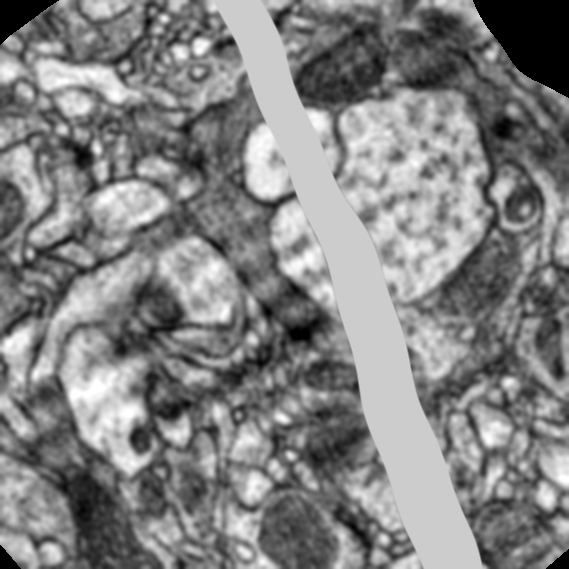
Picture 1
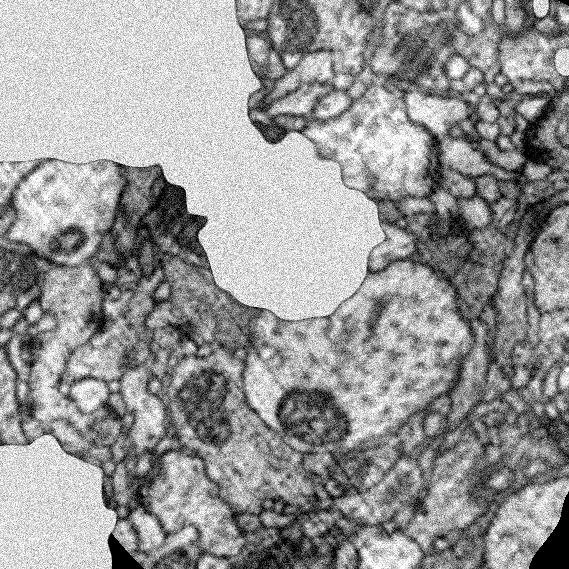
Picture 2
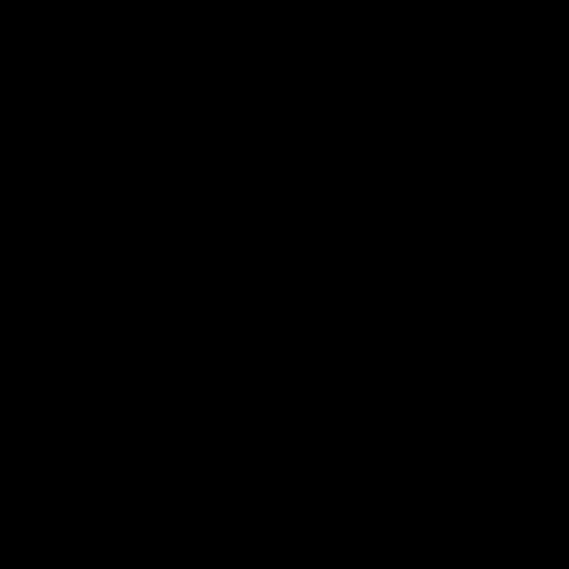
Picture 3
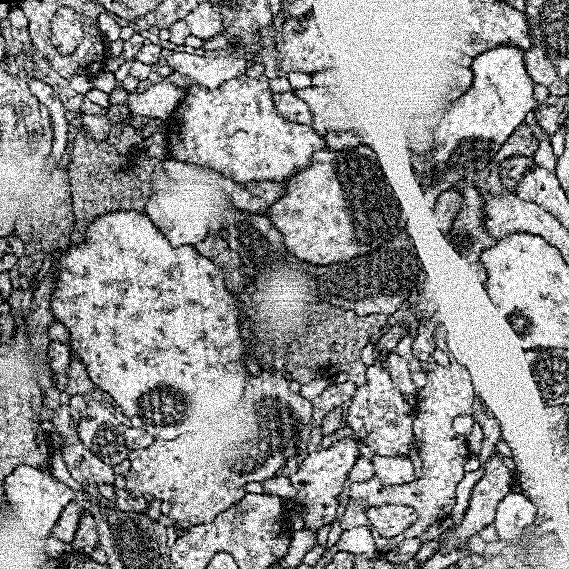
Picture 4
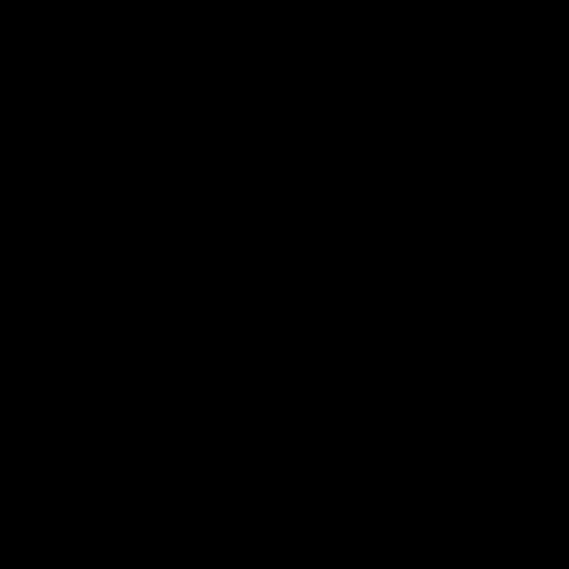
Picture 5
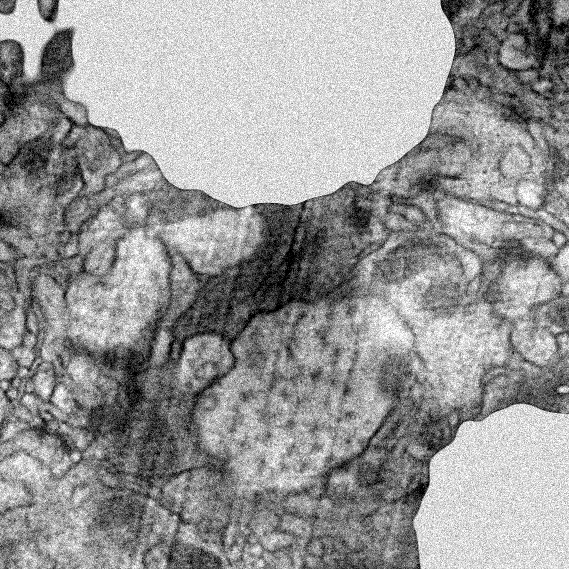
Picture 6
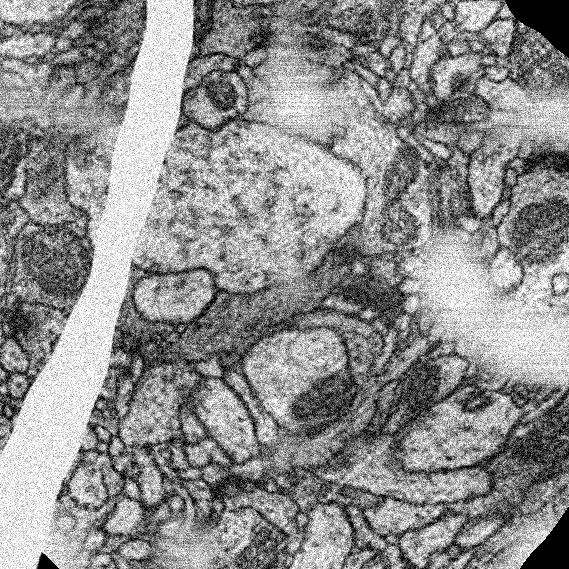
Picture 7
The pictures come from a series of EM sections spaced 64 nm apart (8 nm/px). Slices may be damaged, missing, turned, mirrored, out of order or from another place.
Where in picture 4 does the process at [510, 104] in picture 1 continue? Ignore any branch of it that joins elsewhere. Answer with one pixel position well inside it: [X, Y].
[3, 286]

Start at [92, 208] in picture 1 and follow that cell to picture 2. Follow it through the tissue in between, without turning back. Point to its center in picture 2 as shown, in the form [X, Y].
[375, 152]

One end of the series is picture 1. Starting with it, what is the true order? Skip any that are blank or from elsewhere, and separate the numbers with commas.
1, 7, 6, 4, 2

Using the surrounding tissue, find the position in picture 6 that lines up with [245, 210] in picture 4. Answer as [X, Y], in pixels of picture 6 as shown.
[200, 296]

